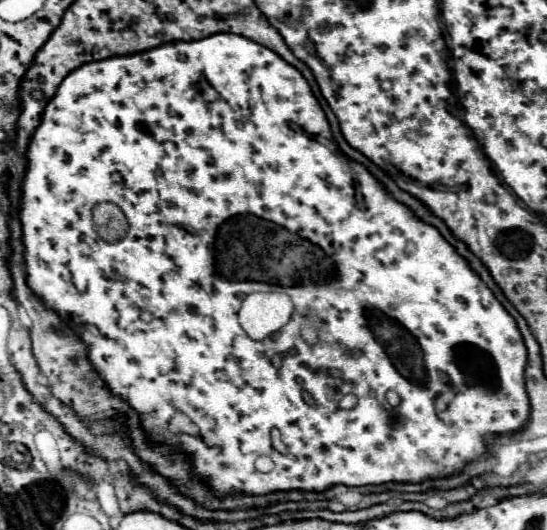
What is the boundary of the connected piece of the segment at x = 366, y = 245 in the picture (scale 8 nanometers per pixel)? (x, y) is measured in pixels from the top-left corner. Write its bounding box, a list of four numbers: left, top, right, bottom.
[21,34,527,494]

